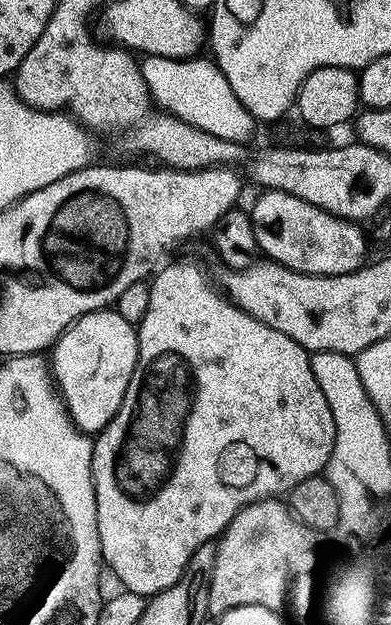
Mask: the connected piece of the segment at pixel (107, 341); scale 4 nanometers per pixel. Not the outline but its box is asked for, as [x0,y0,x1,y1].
[50,310,139,434]

